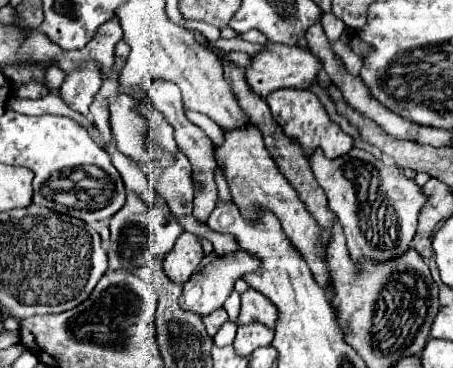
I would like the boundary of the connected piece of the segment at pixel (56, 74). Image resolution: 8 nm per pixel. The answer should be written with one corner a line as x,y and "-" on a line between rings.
51,65
46,73
46,86
49,92
60,89
65,78
65,73
56,65

